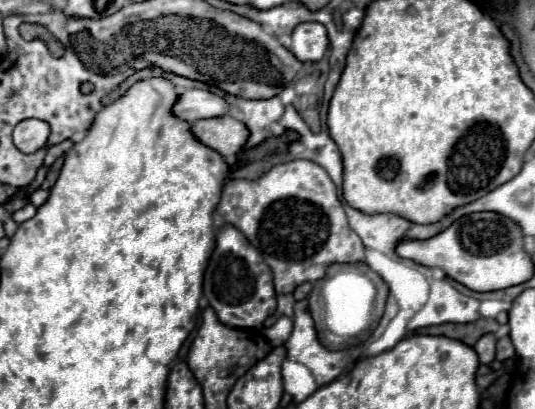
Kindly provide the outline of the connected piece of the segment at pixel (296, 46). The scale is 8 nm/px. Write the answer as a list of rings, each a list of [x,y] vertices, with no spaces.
[[[299,23],[291,37],[291,53],[299,61],[319,61],[329,47],[327,29],[321,23]]]

